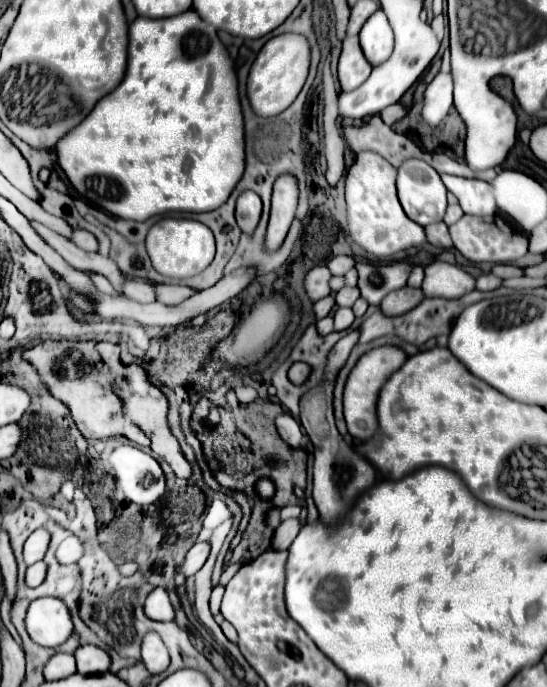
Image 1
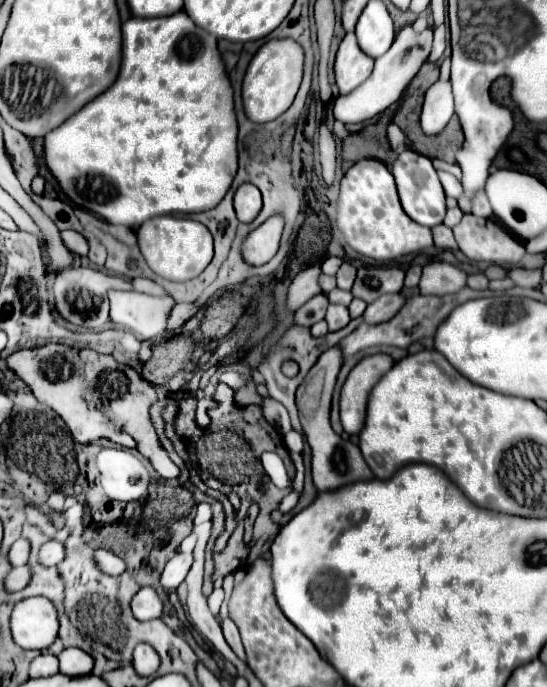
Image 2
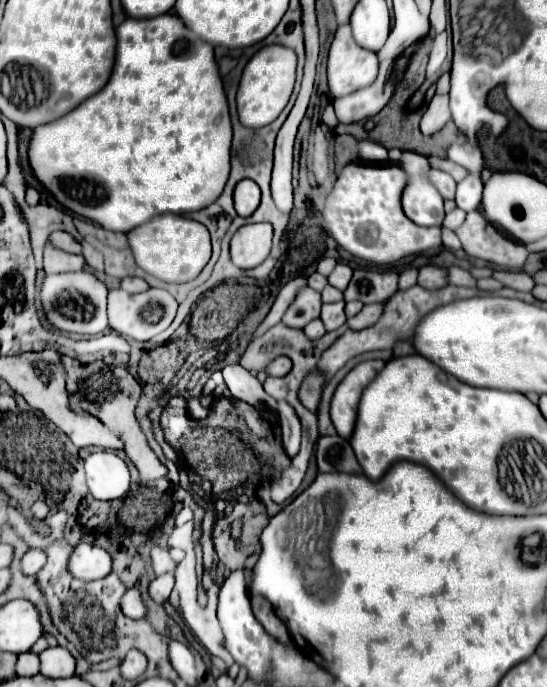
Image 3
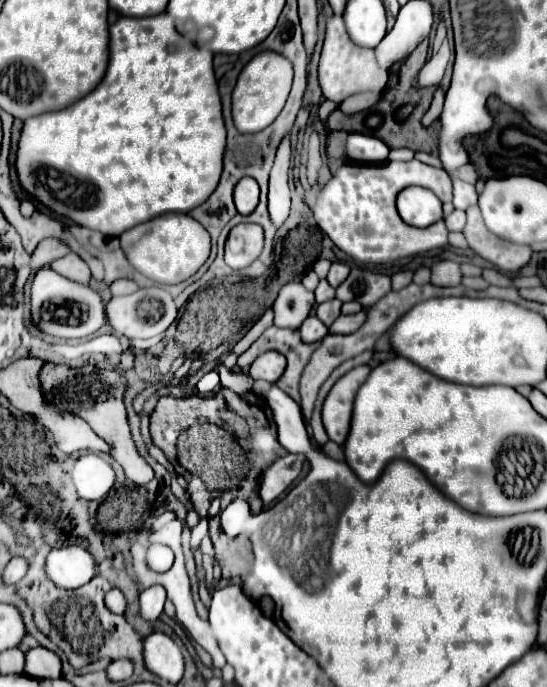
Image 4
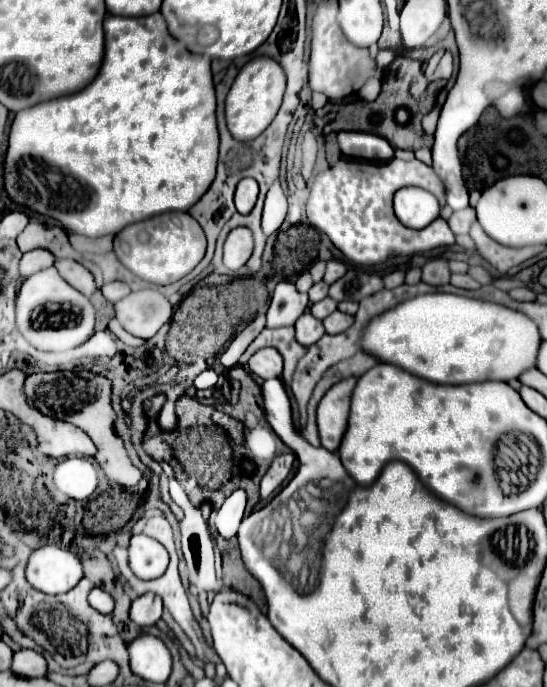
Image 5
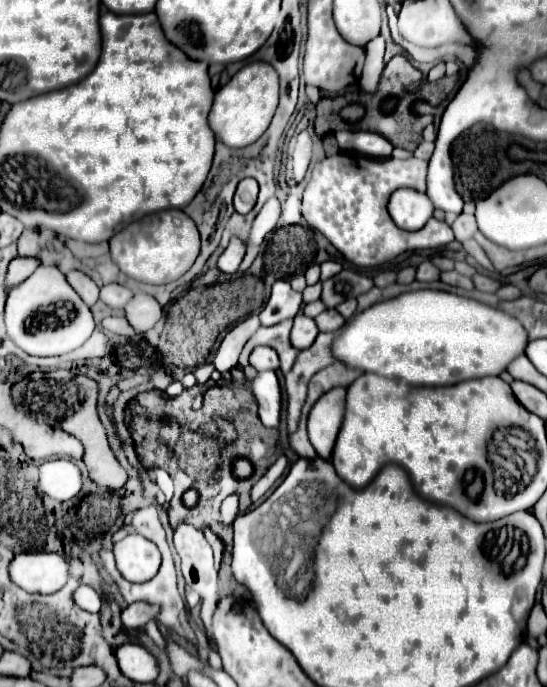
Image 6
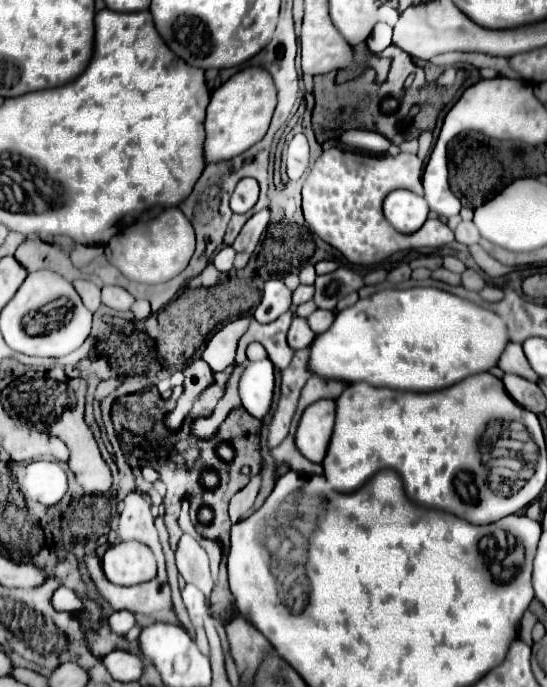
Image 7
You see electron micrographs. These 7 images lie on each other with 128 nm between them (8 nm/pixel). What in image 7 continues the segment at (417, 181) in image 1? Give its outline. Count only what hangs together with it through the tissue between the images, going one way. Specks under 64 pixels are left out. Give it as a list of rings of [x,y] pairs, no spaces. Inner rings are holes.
[[[394,190],[384,200],[384,216],[398,232],[412,234],[426,222],[428,204],[410,190]]]

